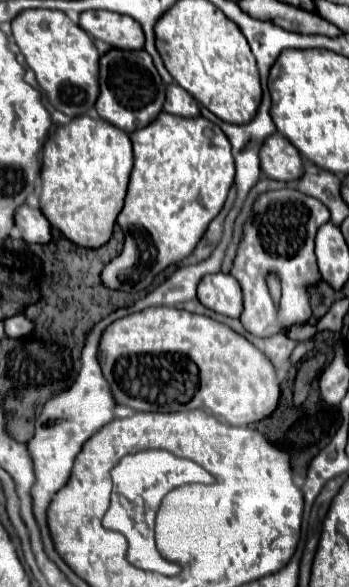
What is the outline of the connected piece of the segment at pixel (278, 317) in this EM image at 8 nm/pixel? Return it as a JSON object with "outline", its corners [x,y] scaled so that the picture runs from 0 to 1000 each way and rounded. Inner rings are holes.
{"outline":[[[817,320],[736,334],[725,371],[708,371],[696,382],[696,405],[656,460],[696,494],[696,532],[685,545],[708,566],[765,576],[794,569],[805,552],[874,552],[891,542],[880,487],[920,477],[897,433],[897,409],[903,395],[931,378],[943,378],[943,358],[908,337],[851,324]],[[771,467],[794,467],[805,477],[799,525],[788,525],[765,491]]]}

